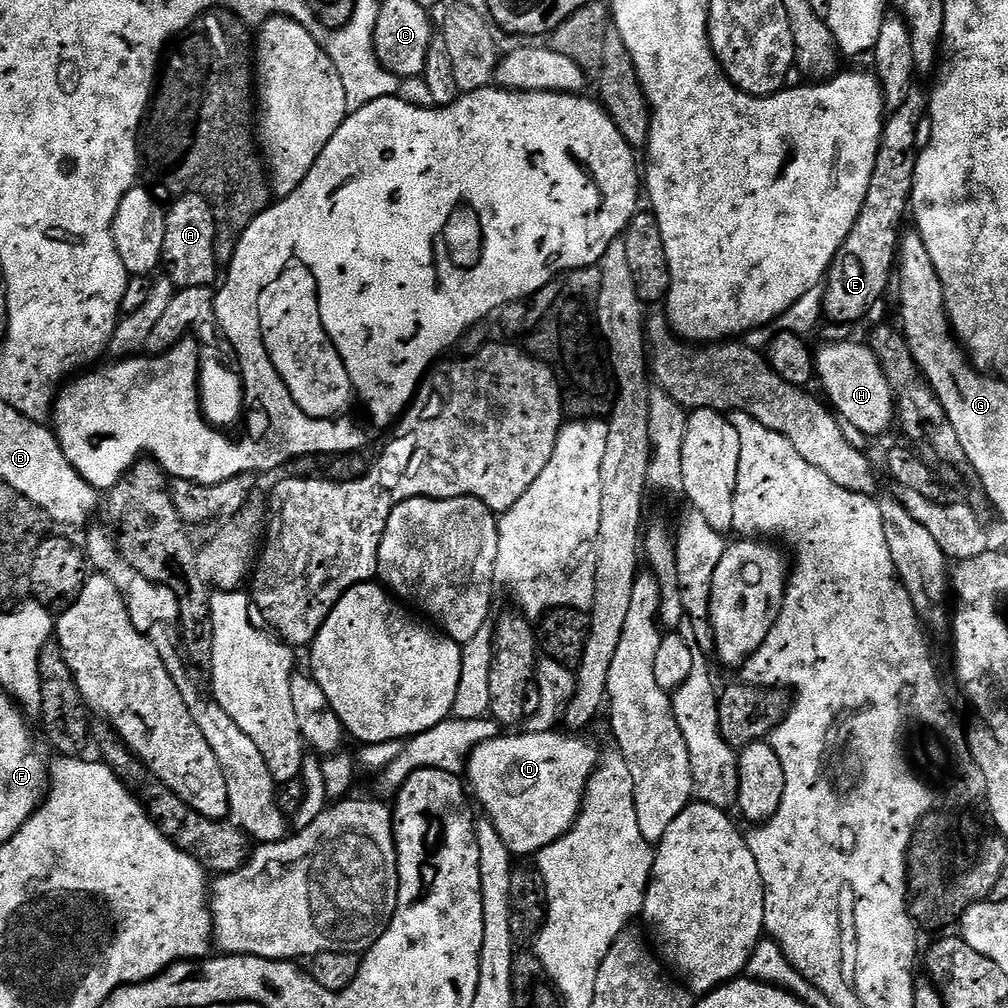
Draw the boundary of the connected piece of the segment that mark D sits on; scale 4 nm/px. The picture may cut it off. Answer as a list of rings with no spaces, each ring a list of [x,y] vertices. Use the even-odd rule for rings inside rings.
[[[524,730],[521,731],[521,736],[509,736],[509,734],[503,734],[493,738],[493,740],[482,742],[473,750],[468,759],[466,769],[467,783],[470,785],[474,796],[474,791],[476,791],[476,796],[480,799],[481,806],[489,812],[485,813],[490,817],[492,823],[496,825],[500,837],[506,842],[506,846],[512,852],[513,857],[520,858],[520,856],[528,856],[531,852],[532,855],[540,853],[546,846],[550,846],[551,844],[556,843],[557,840],[561,840],[563,836],[576,825],[576,820],[580,816],[580,809],[584,807],[584,797],[588,790],[590,778],[596,773],[597,768],[599,768],[602,763],[602,757],[600,757],[599,750],[596,749],[586,737],[584,737],[584,734],[569,734],[567,731],[564,731],[565,733],[560,731],[561,730],[553,730],[550,732],[529,732]]]

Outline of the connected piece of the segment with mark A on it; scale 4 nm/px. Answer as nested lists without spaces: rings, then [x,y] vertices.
[[[180,194],[173,202],[172,209],[170,207],[167,209],[164,221],[166,242],[162,264],[172,283],[177,289],[212,288],[217,283],[216,268],[218,269],[216,219],[207,198],[199,194]]]

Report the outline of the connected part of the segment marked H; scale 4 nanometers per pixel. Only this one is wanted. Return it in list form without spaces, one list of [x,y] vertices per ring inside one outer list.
[[[867,343],[828,344],[815,353],[814,359],[818,384],[820,380],[824,387],[823,395],[849,429],[857,428],[868,436],[880,436],[891,426],[892,419],[897,419],[898,403],[892,386],[879,358]]]

